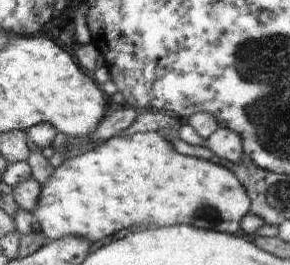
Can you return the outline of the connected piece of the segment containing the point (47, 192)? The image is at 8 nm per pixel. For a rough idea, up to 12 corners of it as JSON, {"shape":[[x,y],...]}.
{"shape":[[160,132],[110,137],[54,168],[48,241],[186,224],[234,234],[235,173]]}

